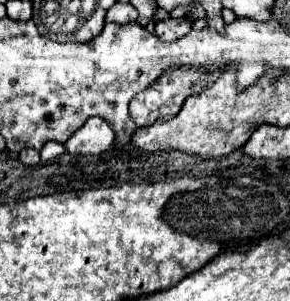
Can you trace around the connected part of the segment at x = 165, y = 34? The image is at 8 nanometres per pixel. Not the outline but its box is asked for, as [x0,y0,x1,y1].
[155,17,193,41]

